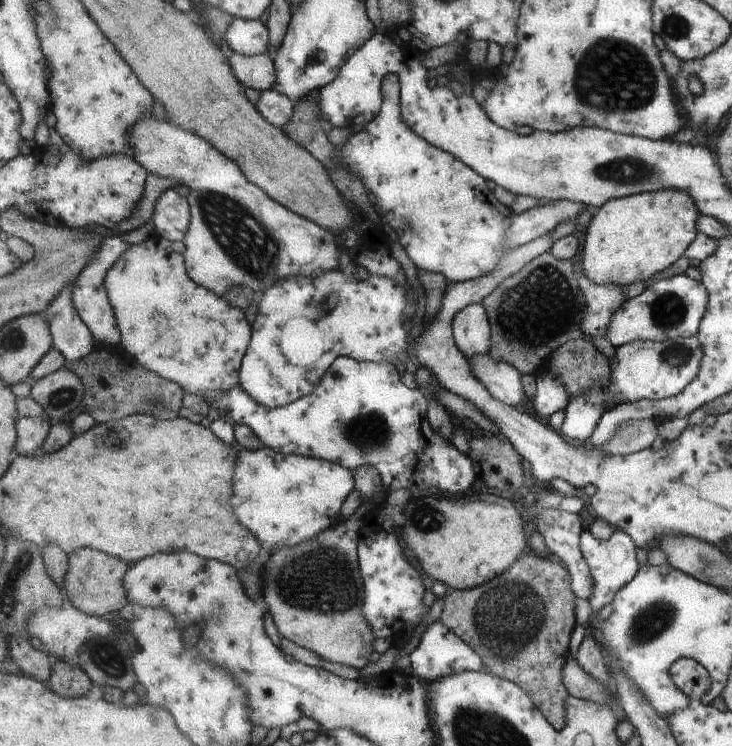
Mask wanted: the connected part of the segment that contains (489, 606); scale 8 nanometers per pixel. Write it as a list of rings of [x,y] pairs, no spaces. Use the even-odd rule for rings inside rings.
[[[534,552],[522,555],[504,574],[475,589],[454,589],[444,600],[444,612],[440,620],[472,645],[483,658],[494,676],[514,681],[520,685],[550,722],[558,729],[565,727],[566,698],[570,695],[564,685],[564,666],[568,656],[568,642],[576,618],[574,618],[574,594],[570,588],[570,573],[563,564],[552,562]]]

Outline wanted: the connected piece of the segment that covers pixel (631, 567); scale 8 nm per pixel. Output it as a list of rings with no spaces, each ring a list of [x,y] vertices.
[[[614,528],[612,536],[607,541],[599,543],[592,541],[588,534],[580,535],[579,547],[593,580],[591,593],[587,598],[588,604],[590,604],[594,613],[598,613],[604,606],[610,604],[614,595],[638,574],[637,544],[624,531]]]

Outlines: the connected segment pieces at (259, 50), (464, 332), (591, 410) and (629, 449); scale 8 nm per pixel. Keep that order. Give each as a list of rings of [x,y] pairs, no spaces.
[[[234,19],[226,38],[227,44],[240,54],[249,57],[271,54],[271,32],[264,19]]]
[[[484,303],[467,306],[458,313],[453,325],[457,343],[469,359],[492,350],[493,328]]]
[[[697,336],[690,338],[677,338],[676,340],[662,341],[632,341],[616,349],[616,356],[609,360],[609,381],[605,385],[594,385],[589,389],[584,389],[582,394],[569,399],[568,406],[565,408],[565,419],[560,433],[566,434],[572,440],[588,440],[592,436],[594,429],[598,426],[601,416],[611,411],[616,405],[622,403],[635,403],[642,399],[660,400],[674,395],[679,395],[690,384],[690,381],[697,375],[703,352],[699,345]]]
[[[655,421],[625,422],[616,437],[605,445],[607,454],[629,455],[644,449],[650,449],[656,440],[658,423]]]

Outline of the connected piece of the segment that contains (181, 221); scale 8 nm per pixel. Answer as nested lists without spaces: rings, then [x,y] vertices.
[[[173,189],[166,191],[157,202],[153,217],[156,235],[172,242],[184,240],[192,224],[188,197]]]

